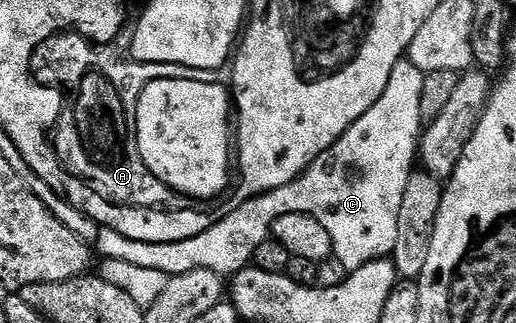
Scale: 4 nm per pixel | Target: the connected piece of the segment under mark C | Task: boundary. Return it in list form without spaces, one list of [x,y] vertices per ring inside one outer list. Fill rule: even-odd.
[[[408,59],[395,63],[395,71],[391,71],[391,79],[387,83],[387,91],[367,111],[367,115],[359,115],[351,127],[323,155],[319,155],[305,172],[291,183],[279,187],[270,193],[252,197],[247,203],[233,208],[219,223],[210,225],[203,235],[195,235],[191,239],[183,239],[175,243],[166,240],[144,239],[132,241],[120,228],[101,229],[97,233],[97,249],[102,258],[119,259],[123,263],[131,263],[135,267],[151,267],[151,271],[163,271],[169,277],[178,277],[187,271],[206,269],[222,275],[232,275],[246,268],[255,255],[255,247],[259,243],[270,240],[273,224],[283,215],[307,215],[319,223],[323,223],[323,231],[331,235],[333,257],[335,261],[352,271],[372,261],[388,258],[395,247],[395,235],[399,229],[399,206],[403,203],[403,191],[407,191],[409,178],[415,172],[415,162],[419,157],[419,142],[423,132],[423,122],[419,115],[419,99],[423,96],[423,79],[425,74],[419,71]]]

